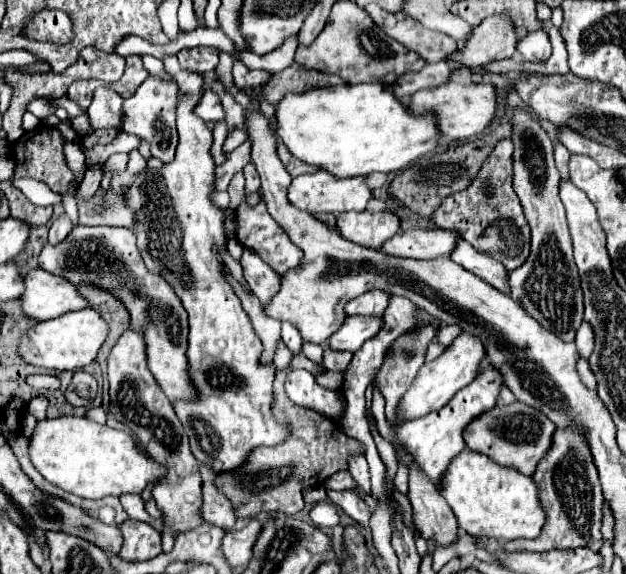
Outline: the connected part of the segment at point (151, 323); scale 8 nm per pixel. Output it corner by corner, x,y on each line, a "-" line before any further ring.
73,229
69,241
61,241
57,245
47,243
43,247
39,255
39,267
53,275
65,277
69,283
73,283
73,287
87,283
115,295
131,315
129,327
143,333
149,371
169,401
197,397
187,375
187,361
181,361
181,353
187,351
187,311
183,309
173,289
169,289
169,283
163,277
157,277
157,273
149,273
145,269
141,251
137,249
137,239
133,237
131,229

